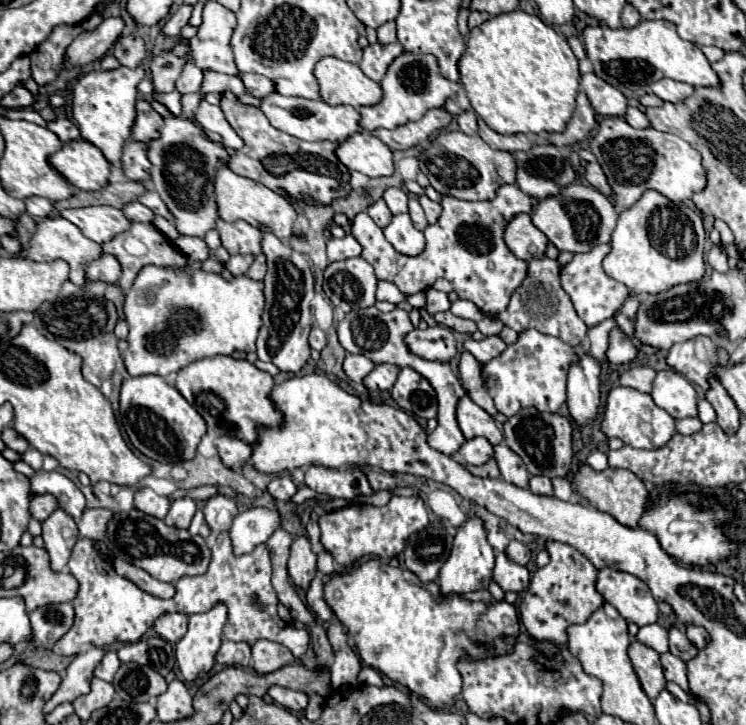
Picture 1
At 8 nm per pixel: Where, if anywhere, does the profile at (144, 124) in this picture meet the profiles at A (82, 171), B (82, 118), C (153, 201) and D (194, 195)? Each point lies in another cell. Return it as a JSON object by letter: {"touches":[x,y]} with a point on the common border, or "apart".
{"A":"apart","B":{"touches":[135,117]},"C":"apart","D":{"touches":[158,132]}}

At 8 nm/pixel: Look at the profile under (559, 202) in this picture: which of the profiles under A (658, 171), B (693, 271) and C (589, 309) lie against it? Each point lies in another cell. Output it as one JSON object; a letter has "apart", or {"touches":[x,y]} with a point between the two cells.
{"A":{"touches":[614,204]},"B":{"touches":[614,226]},"C":{"touches":[592,247]}}

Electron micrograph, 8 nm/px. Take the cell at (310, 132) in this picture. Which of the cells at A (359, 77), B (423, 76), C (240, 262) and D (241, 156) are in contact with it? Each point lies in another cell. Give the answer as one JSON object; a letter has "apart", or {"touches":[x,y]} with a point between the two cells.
{"A":{"touches":[338,105]},"B":{"touches":[359,120]},"C":"apart","D":{"touches":[289,133]}}

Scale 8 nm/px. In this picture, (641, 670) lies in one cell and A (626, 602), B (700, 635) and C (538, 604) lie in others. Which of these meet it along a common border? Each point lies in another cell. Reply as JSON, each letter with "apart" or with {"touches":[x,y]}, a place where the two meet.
{"A":"apart","B":"apart","C":"apart"}

